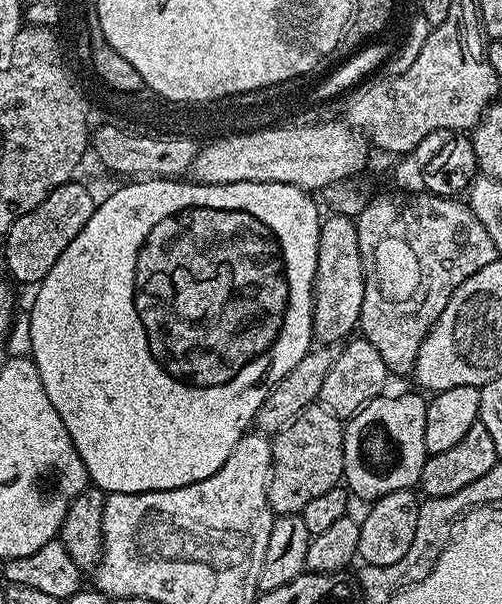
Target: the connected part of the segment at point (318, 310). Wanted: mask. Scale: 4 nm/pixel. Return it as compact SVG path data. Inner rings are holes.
M330 214L321 221L317 273L313 282L313 338L318 344L340 344L358 330L364 292L365 270L359 253L356 222L345 215Z

